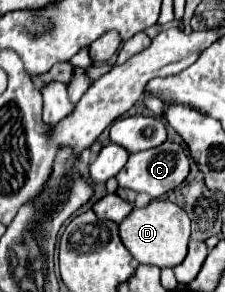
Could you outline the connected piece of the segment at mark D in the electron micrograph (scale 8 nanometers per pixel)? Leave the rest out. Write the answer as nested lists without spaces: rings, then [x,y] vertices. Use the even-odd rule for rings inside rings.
[[[153,199],[147,207],[133,209],[119,223],[119,237],[125,249],[137,263],[157,265],[157,267],[175,267],[187,255],[187,243],[191,235],[191,221],[187,213],[167,199]]]

